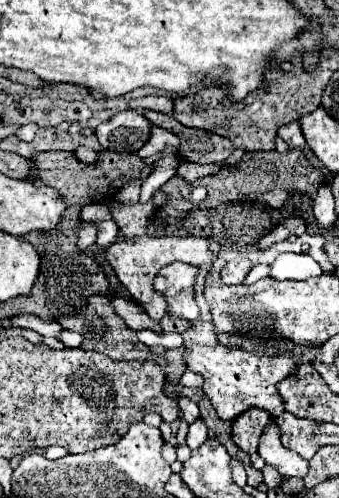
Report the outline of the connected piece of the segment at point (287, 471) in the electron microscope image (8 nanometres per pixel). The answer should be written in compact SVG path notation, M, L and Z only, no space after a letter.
M272 419L268 427L264 429L260 437L258 455L266 461L266 465L272 465L282 477L306 477L308 473L308 461L304 461L298 453L286 449L280 443L280 429L276 421Z

